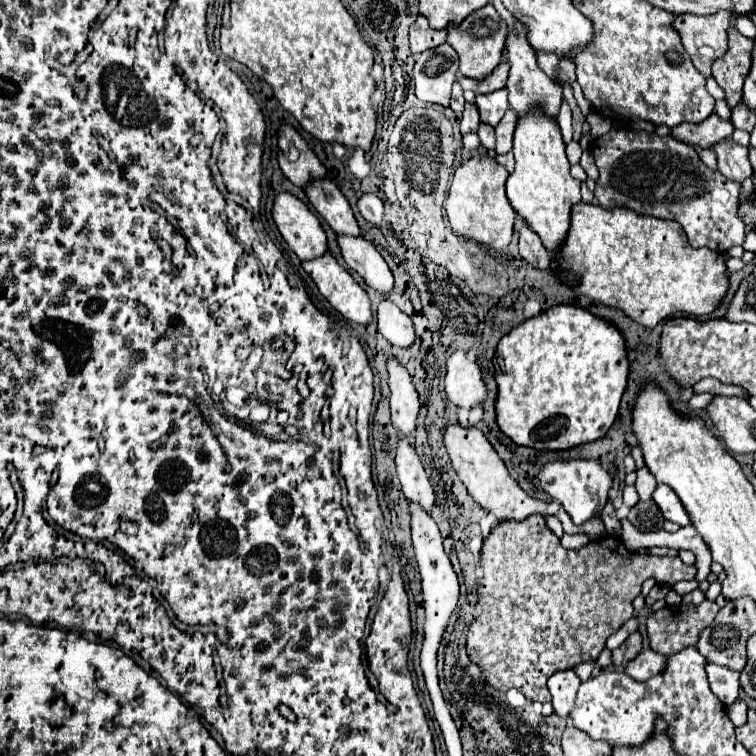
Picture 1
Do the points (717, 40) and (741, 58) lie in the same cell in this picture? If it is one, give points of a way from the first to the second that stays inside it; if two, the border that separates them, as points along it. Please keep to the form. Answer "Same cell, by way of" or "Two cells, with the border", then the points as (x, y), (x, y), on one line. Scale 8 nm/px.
Two cells, with the border (712, 75), (713, 62), (723, 56), (728, 50), (728, 29), (733, 24)

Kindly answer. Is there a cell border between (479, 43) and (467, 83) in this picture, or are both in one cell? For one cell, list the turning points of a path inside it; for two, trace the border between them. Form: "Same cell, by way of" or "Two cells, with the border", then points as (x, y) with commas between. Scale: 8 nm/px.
Two cells, with the border (459, 74), (474, 78), (475, 80), (482, 80), (489, 76), (504, 60)

